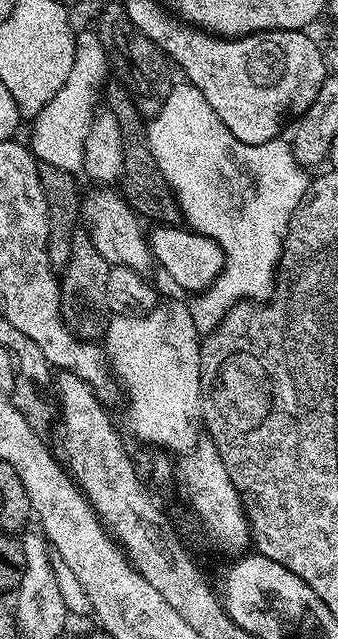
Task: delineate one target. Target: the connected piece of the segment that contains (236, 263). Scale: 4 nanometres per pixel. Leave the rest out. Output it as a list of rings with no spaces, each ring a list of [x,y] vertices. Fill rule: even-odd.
[[[175,84],[160,112],[149,119],[146,139],[150,141],[152,156],[160,172],[164,172],[164,180],[168,180],[170,191],[180,204],[185,225],[195,234],[215,238],[226,257],[220,276],[216,276],[209,288],[195,293],[191,297],[194,299],[188,302],[192,320],[199,334],[205,336],[222,323],[222,318],[236,302],[266,300],[273,295],[283,256],[282,244],[286,240],[286,229],[290,227],[290,218],[296,208],[302,203],[303,195],[265,194],[262,189],[265,186],[302,186],[308,182],[308,174],[299,165],[294,147],[289,141],[278,140],[269,145],[241,145],[223,127],[216,112],[212,110],[212,105],[205,102],[199,88],[189,84]]]

